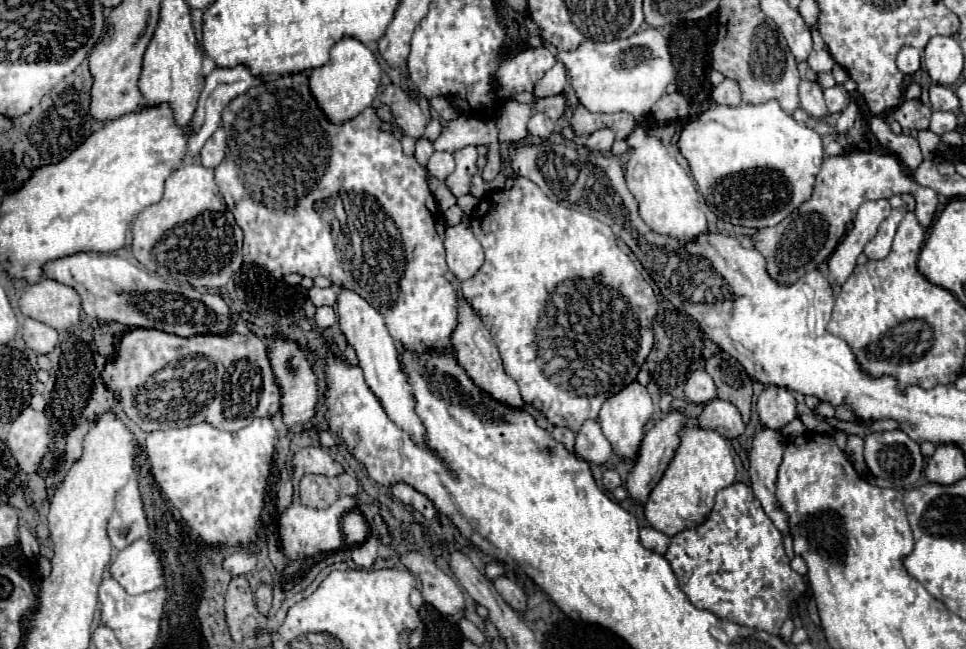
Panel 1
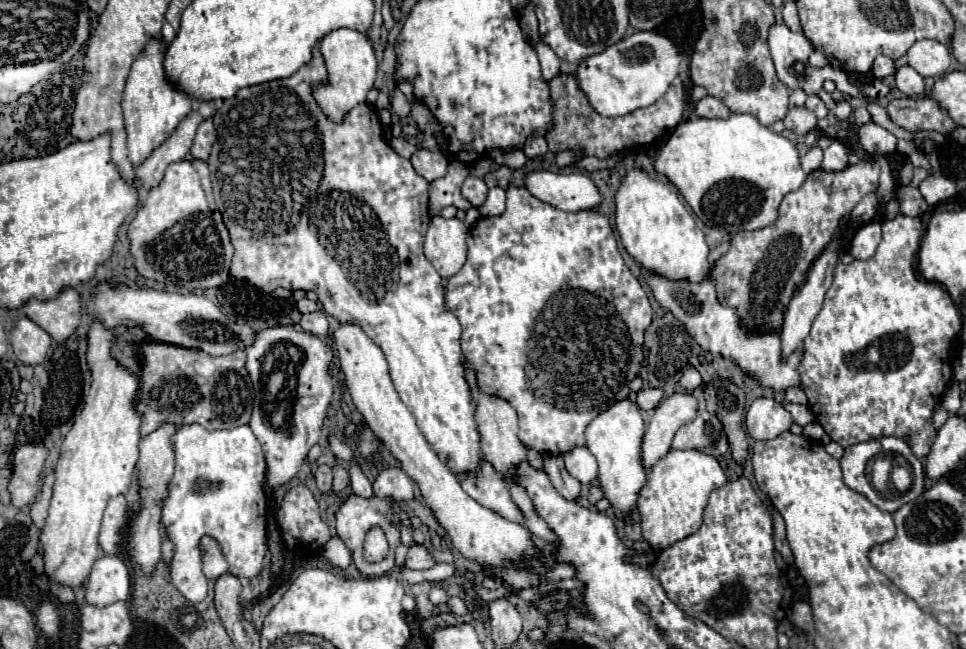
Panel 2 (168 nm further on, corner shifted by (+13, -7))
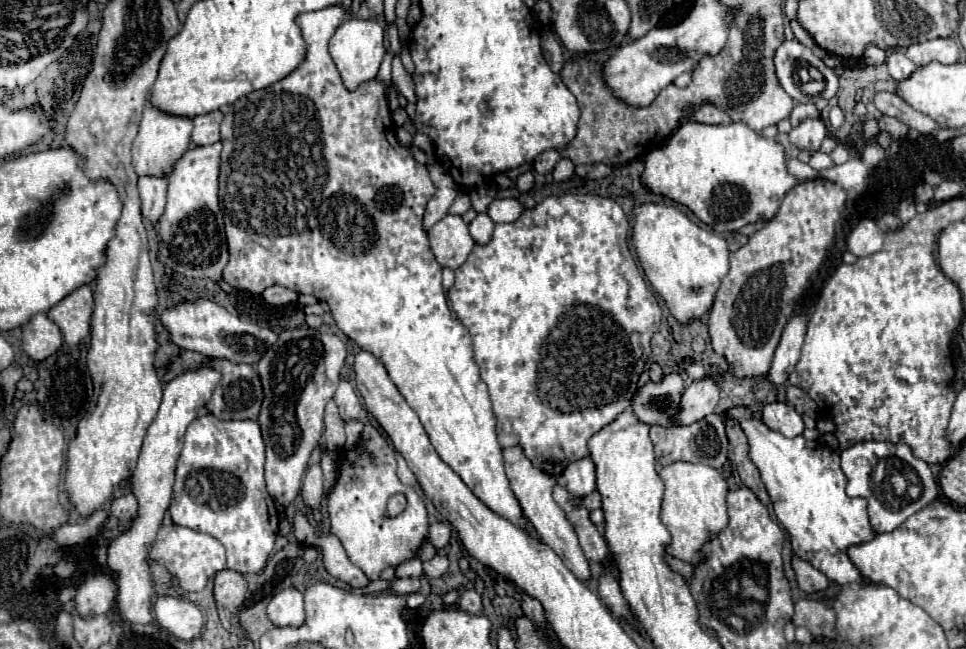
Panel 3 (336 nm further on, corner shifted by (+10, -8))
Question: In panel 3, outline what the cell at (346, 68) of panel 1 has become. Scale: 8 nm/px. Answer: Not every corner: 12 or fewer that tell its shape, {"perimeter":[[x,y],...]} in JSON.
{"perimeter":[[351,17],[337,27],[329,53],[343,85],[375,79],[387,53],[385,29]]}

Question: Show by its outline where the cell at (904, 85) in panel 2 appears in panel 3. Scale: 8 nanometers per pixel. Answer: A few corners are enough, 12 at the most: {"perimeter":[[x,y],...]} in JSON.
{"perimeter":[[891,49],[885,63],[897,83],[909,79],[917,65],[901,49]]}

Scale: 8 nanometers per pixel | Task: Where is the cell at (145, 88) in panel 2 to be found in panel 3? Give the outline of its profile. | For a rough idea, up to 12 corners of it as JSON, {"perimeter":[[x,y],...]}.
{"perimeter":[[145,103],[133,141],[137,175],[169,173],[187,151],[191,117]]}

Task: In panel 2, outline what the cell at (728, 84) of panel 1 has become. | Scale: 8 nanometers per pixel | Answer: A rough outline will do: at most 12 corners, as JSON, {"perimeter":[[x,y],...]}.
{"perimeter":[[706,96],[696,104],[698,118],[728,118],[720,100]]}

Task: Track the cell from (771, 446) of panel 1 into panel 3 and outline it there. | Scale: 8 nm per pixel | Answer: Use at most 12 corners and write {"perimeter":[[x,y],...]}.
{"perimeter":[[793,555],[791,565],[805,593],[821,591],[829,579]]}

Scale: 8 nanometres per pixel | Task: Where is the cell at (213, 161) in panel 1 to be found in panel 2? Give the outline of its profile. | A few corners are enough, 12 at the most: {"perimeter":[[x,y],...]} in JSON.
{"perimeter":[[204,120],[194,136],[192,156],[208,160],[216,130]]}

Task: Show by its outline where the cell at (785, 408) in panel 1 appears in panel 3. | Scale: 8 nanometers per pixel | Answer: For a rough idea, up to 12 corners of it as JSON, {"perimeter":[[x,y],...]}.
{"perimeter":[[767,403],[761,421],[785,437],[801,435],[801,415],[787,403]]}

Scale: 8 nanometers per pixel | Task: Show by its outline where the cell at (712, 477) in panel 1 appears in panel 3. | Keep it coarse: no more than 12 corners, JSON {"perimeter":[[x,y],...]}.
{"perimeter":[[703,463],[661,467],[667,553],[695,565],[729,521],[727,483]]}

